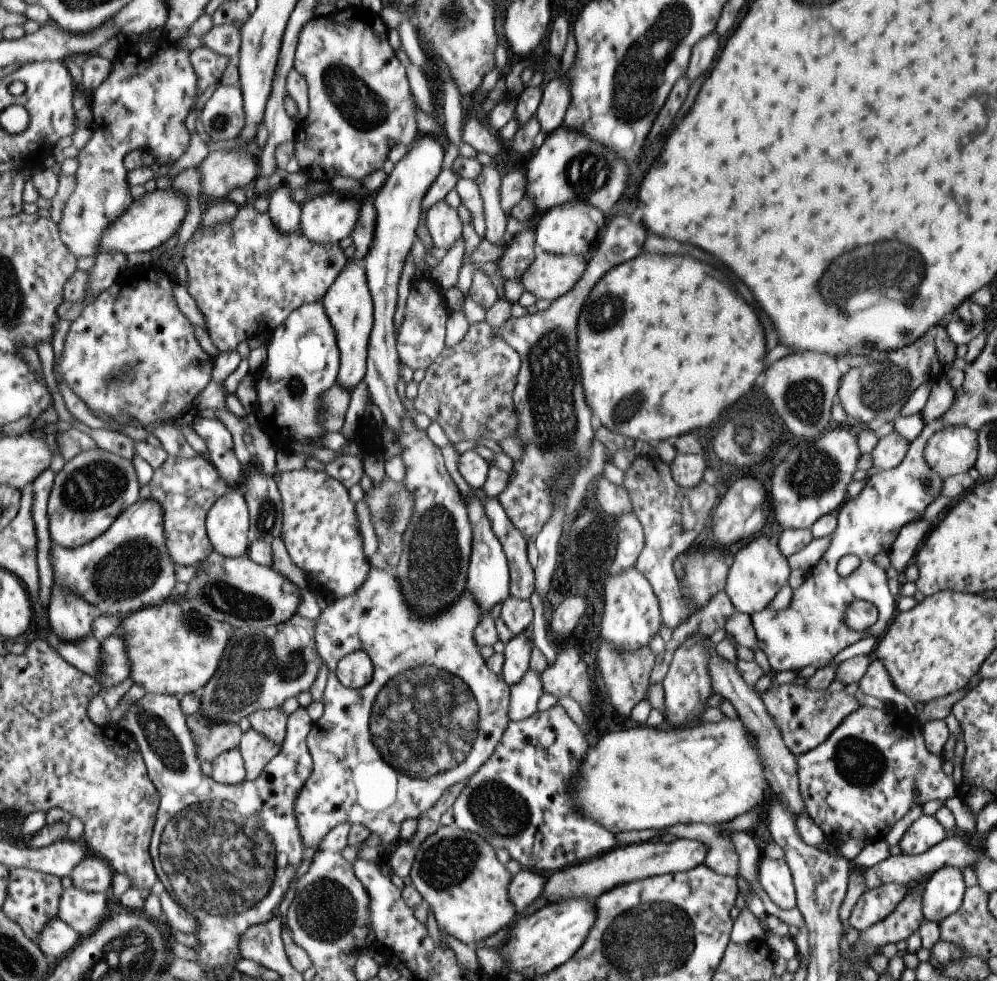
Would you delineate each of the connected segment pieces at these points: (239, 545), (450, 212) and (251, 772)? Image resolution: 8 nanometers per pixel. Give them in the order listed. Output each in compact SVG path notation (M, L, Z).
M240 488L227 489L219 500L215 500L204 521L212 551L223 557L246 555L252 541L248 527L248 510Z
M444 200L435 202L427 212L425 221L433 247L449 250L461 237L461 222L457 212L447 206Z
M252 729L241 734L238 752L243 760L244 780L253 781L279 752L279 744L273 744L263 734Z

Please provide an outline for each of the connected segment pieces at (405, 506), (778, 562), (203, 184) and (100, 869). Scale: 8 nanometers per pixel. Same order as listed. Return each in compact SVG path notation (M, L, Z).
M383 476L379 484L372 485L369 494L363 494L362 501L367 504L377 537L377 551L385 557L400 549L403 532L411 518L411 498L404 486L391 482L387 476Z
M757 536L733 557L726 575L724 592L736 612L750 616L768 607L771 600L784 590L789 574L787 560L777 550L777 545L771 544L765 536Z
M245 149L208 152L195 168L200 175L199 194L203 194L204 199L225 198L231 190L247 186L257 175L257 166L256 155L249 154Z
M89 854L69 872L69 880L77 890L106 894L112 883L112 871L101 856Z

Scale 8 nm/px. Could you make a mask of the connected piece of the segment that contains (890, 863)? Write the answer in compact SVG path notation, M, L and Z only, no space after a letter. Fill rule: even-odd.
M950 834L926 852L915 855L902 853L898 856L889 855L888 858L881 860L881 862L875 864L875 866L871 866L871 868L863 868L865 870L863 872L863 876L865 876L865 891L887 883L897 883L905 887L910 887L912 884L927 880L933 872L937 872L943 866L951 866L951 868L957 869L967 868L967 866L971 867L973 866L973 860L977 856L979 854L975 854L975 848Z

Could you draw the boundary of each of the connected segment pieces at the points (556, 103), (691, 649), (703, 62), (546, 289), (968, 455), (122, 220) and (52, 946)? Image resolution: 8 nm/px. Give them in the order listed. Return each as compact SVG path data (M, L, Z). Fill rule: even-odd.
M565 76L549 80L541 92L541 100L535 113L539 130L546 135L561 127L563 114L569 106L569 92Z
M689 636L677 646L673 652L669 670L661 682L665 705L665 717L662 718L663 726L675 727L687 720L697 719L697 716L706 709L705 700L713 695L709 676L707 676L707 662L709 662L709 656L705 652L705 646L699 640L693 640Z
M715 32L699 38L699 40L693 44L684 75L684 78L687 78L687 82L692 83L694 80L697 80L705 70L711 68L717 50L719 50L719 42L717 42Z
M536 250L529 268L521 274L519 282L523 285L523 292L531 293L536 300L556 300L575 286L583 275L586 261L581 255L555 255Z
M965 426L948 427L927 438L923 460L941 481L974 467L977 434Z
M171 187L169 190L155 189L153 192L145 192L141 198L132 200L125 213L107 226L107 230L99 238L99 246L97 246L95 255L111 252L111 254L125 256L158 248L179 231L183 218L185 218L185 206L187 204L185 204L183 194Z
M55 918L55 920L49 920L39 932L37 947L45 959L56 963L71 952L75 944L79 944L79 940L79 934L73 928Z

